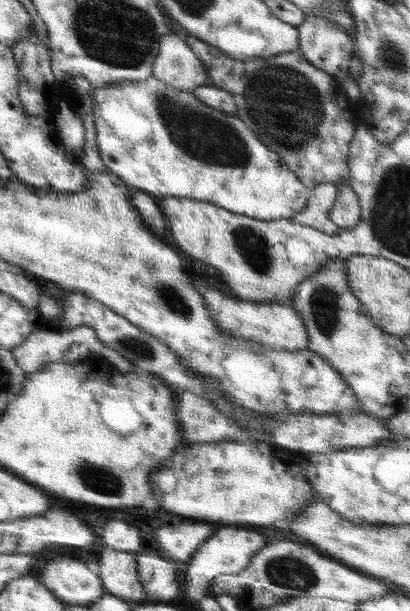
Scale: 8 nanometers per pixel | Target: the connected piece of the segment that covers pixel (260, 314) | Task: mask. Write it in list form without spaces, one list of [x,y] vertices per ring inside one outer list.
[[[193,279],[193,284],[195,284],[197,292],[203,296],[211,318],[217,322],[217,326],[219,326],[219,330],[223,330],[223,334],[229,334],[231,338],[251,340],[255,344],[265,345],[265,348],[273,350],[294,352],[307,348],[309,336],[307,336],[303,318],[299,316],[295,306],[269,302],[249,302],[240,298],[231,299],[231,295],[221,295],[219,290],[213,291],[211,288],[205,288],[196,279]]]

